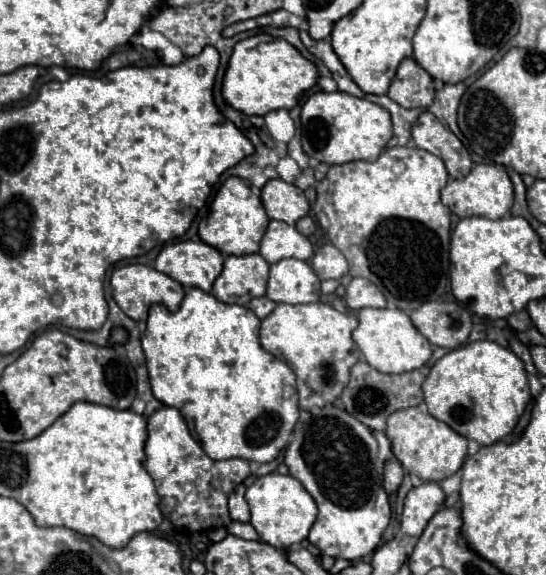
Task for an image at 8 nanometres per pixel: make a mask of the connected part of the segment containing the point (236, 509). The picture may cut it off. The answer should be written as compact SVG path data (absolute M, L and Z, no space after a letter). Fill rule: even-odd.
M244 484L236 486L234 492L230 494L230 502L228 502L230 516L232 516L232 520L238 520L238 522L248 522L250 520L250 510L248 510L248 504L244 500L244 492L246 492Z

